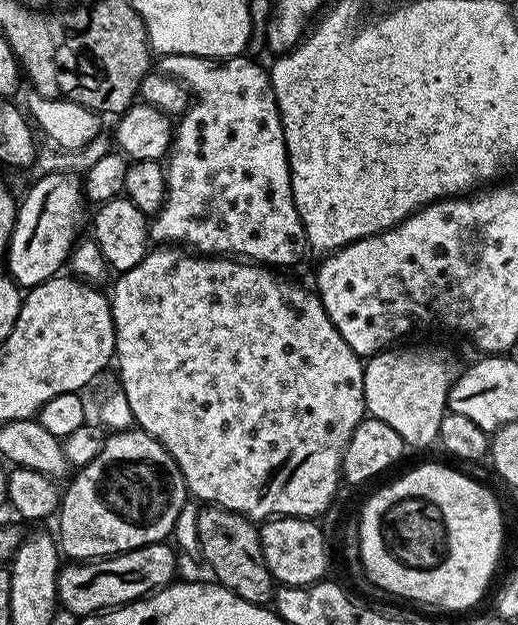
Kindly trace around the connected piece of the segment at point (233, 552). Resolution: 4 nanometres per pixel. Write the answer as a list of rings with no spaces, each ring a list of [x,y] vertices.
[[[209,504],[201,507],[194,522],[194,534],[202,549],[202,558],[210,565],[213,577],[219,586],[236,592],[244,600],[257,606],[266,606],[275,597],[276,583],[264,564],[264,552],[260,548],[259,527],[251,519],[231,510]]]

